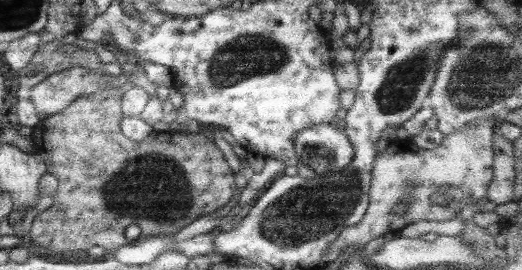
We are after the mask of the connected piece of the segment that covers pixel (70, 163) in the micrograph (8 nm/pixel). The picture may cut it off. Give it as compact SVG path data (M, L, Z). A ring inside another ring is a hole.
M104 87L89 95L81 95L61 112L47 116L31 127L29 137L33 154L42 158L47 174L55 176L57 194L52 205L34 217L27 229L26 240L45 246L49 251L85 251L92 246L114 250L129 243L124 236L127 226L137 226L141 231L139 241L149 236L173 236L197 218L222 208L231 199L236 187L234 174L212 139L201 133L183 134L169 130L151 132L139 142L125 138L119 126L121 94L120 88ZM71 196L77 200L79 208L95 210L69 210L71 214L67 214L67 208L71 208Z

